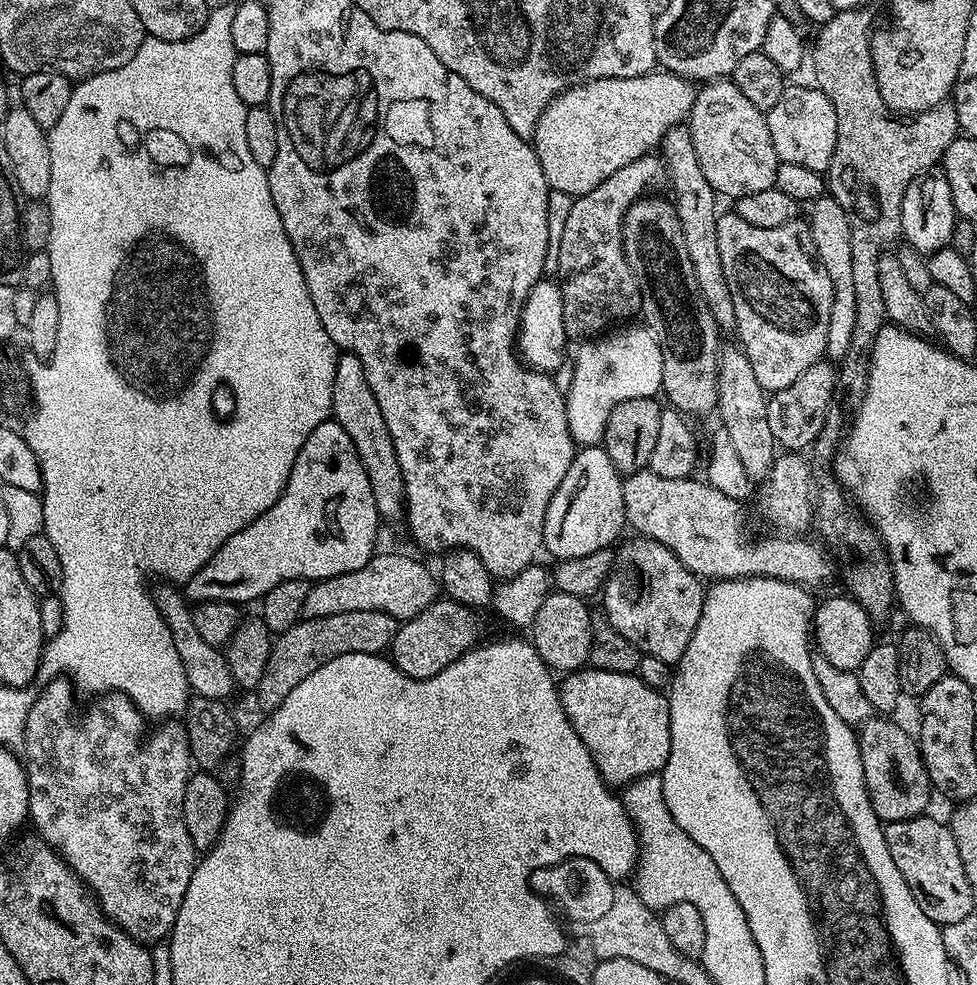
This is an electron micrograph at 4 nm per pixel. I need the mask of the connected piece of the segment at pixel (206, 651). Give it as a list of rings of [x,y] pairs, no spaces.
[[[176,586],[160,587],[164,588],[155,589],[154,599],[160,605],[160,613],[163,614],[164,621],[168,623],[168,629],[174,642],[174,650],[178,650],[178,658],[182,658],[182,666],[186,670],[186,682],[188,683],[189,689],[197,696],[205,696],[211,700],[219,700],[221,702],[227,701],[229,699],[227,696],[232,691],[237,691],[238,685],[234,674],[230,674],[230,666],[228,665],[228,660],[224,657],[223,651],[214,646],[210,646],[210,642],[205,642],[202,639],[202,634],[198,634],[198,630],[194,627],[194,622],[192,621],[192,608],[186,599],[185,593]]]

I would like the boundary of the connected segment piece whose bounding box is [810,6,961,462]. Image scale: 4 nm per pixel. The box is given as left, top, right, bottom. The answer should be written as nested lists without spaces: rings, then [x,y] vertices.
[[[861,6],[859,8],[841,8],[830,18],[830,22],[819,25],[816,36],[816,45],[811,45],[810,48],[810,68],[812,64],[812,72],[816,75],[814,80],[815,87],[822,90],[822,94],[826,94],[826,98],[830,98],[830,106],[834,106],[834,118],[838,118],[838,138],[834,146],[834,158],[830,158],[830,166],[826,173],[826,192],[827,195],[833,196],[838,202],[838,206],[842,206],[842,210],[846,210],[846,218],[850,222],[850,259],[853,264],[850,265],[850,274],[854,277],[854,334],[850,334],[850,346],[846,350],[846,354],[838,361],[838,371],[836,373],[836,394],[832,398],[832,406],[828,410],[828,420],[822,426],[822,430],[818,434],[814,447],[811,449],[810,456],[813,461],[825,460],[825,462],[833,459],[834,453],[842,440],[842,429],[846,424],[846,416],[844,420],[844,412],[847,414],[855,413],[856,409],[860,407],[861,402],[864,400],[864,392],[868,389],[868,370],[872,365],[872,344],[876,340],[876,335],[882,331],[886,326],[886,317],[884,315],[884,303],[882,302],[882,289],[878,282],[878,262],[881,256],[885,255],[886,250],[897,239],[898,241],[902,236],[902,198],[906,194],[906,186],[910,186],[910,182],[914,182],[914,178],[918,178],[918,174],[925,172],[927,168],[935,168],[941,163],[941,160],[952,142],[961,135],[960,123],[958,122],[958,114],[956,113],[956,105],[952,102],[945,102],[934,106],[925,112],[917,112],[915,114],[908,114],[901,118],[899,115],[893,114],[888,109],[886,102],[882,102],[882,94],[878,90],[878,82],[874,74],[874,62],[872,61],[872,33],[874,31],[874,23],[868,17],[867,7]]]

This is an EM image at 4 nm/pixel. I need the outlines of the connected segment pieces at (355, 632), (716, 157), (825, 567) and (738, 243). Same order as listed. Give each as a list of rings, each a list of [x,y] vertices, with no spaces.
[[[350,610],[342,614],[330,614],[322,618],[302,618],[290,630],[275,637],[262,682],[254,689],[254,696],[264,710],[280,708],[286,702],[290,690],[299,686],[314,670],[326,666],[330,658],[342,654],[380,654],[391,649],[398,621],[390,614],[378,610]]]
[[[731,79],[713,80],[705,83],[697,91],[692,114],[686,121],[686,127],[692,135],[702,174],[706,174],[706,182],[710,182],[710,186],[716,189],[721,197],[739,198],[746,194],[758,194],[758,190],[770,190],[776,187],[778,166],[782,161],[774,150],[765,113],[760,112],[758,106],[753,106],[743,96],[742,90],[738,90],[738,86],[732,84]]]
[[[651,470],[635,472],[624,476],[624,518],[629,525],[637,528],[639,535],[666,546],[695,574],[708,582],[717,580],[741,580],[747,576],[765,576],[801,585],[809,590],[815,584],[824,584],[834,572],[834,561],[828,555],[823,543],[815,539],[804,540],[800,534],[772,534],[776,536],[750,536],[748,524],[744,521],[745,505],[739,500],[728,498],[710,483],[697,478],[662,478]]]
[[[734,210],[728,213],[717,215],[716,225],[718,226],[718,254],[722,254],[722,270],[726,270],[726,282],[730,286],[730,298],[734,298],[734,314],[736,315],[735,335],[740,336],[739,347],[743,349],[750,366],[754,366],[754,375],[758,377],[758,382],[763,386],[765,393],[771,394],[778,390],[786,390],[786,386],[794,386],[794,381],[802,378],[810,366],[814,366],[819,360],[826,356],[826,329],[830,326],[830,302],[832,301],[832,287],[830,278],[826,278],[826,270],[820,268],[820,261],[816,258],[816,251],[812,245],[812,235],[807,223],[803,219],[797,218],[786,222],[782,226],[750,226]]]

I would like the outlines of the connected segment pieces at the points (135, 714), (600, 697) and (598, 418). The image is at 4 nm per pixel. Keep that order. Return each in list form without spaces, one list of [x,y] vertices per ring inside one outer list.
[[[52,678],[33,699],[30,714],[26,718],[26,730],[22,745],[22,763],[28,773],[28,815],[33,824],[35,835],[42,837],[51,848],[66,861],[80,877],[85,888],[100,905],[101,912],[113,920],[126,934],[139,940],[145,946],[163,941],[171,933],[174,922],[178,918],[178,910],[182,906],[182,898],[186,898],[186,886],[190,886],[190,878],[198,863],[198,849],[190,838],[190,830],[186,830],[186,822],[182,814],[182,798],[186,798],[186,782],[194,768],[192,751],[188,745],[188,735],[184,732],[183,723],[164,722],[147,736],[144,733],[146,717],[134,706],[134,702],[123,692],[109,692],[95,697],[96,700],[84,712],[84,720],[76,713],[77,693],[74,685],[67,678]]]
[[[585,666],[567,673],[559,681],[560,701],[570,718],[570,726],[578,738],[592,752],[600,776],[609,786],[626,786],[632,780],[659,773],[670,758],[670,706],[661,689],[646,686],[635,674],[614,674],[610,670],[598,670]]]
[[[620,326],[591,340],[583,341],[574,354],[573,382],[564,397],[567,424],[572,440],[583,447],[593,447],[603,441],[610,410],[618,402],[630,402],[630,398],[653,398],[663,389],[662,346],[651,328]]]

